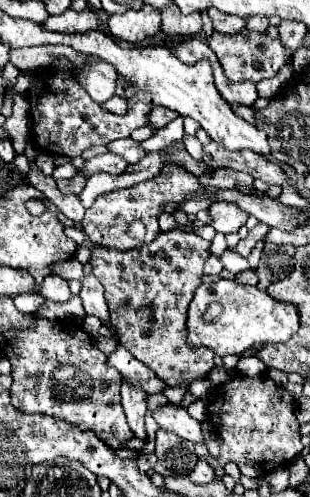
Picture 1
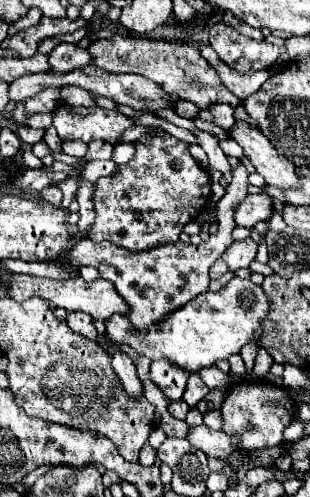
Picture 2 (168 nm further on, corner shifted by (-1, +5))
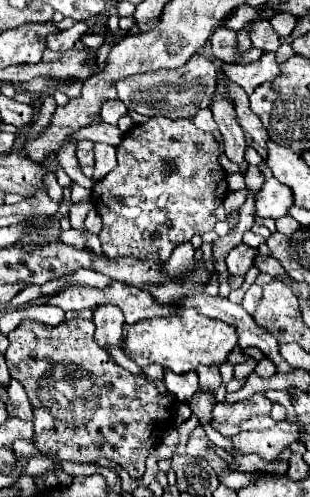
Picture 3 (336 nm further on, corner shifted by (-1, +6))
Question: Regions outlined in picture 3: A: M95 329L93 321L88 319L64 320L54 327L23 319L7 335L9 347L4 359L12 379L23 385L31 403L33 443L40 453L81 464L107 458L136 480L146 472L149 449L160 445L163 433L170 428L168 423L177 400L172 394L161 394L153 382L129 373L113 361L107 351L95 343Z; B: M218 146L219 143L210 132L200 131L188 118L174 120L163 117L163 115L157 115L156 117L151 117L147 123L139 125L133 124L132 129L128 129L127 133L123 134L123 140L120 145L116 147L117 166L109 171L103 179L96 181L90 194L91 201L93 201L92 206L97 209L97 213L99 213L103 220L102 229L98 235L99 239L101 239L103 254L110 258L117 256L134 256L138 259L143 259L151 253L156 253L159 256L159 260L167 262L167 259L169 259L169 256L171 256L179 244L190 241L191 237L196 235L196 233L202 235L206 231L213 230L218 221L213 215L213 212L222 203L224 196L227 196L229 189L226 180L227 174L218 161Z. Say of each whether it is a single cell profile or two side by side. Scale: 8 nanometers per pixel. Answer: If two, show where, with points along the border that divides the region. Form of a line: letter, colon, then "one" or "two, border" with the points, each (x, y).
A: one
B: one

